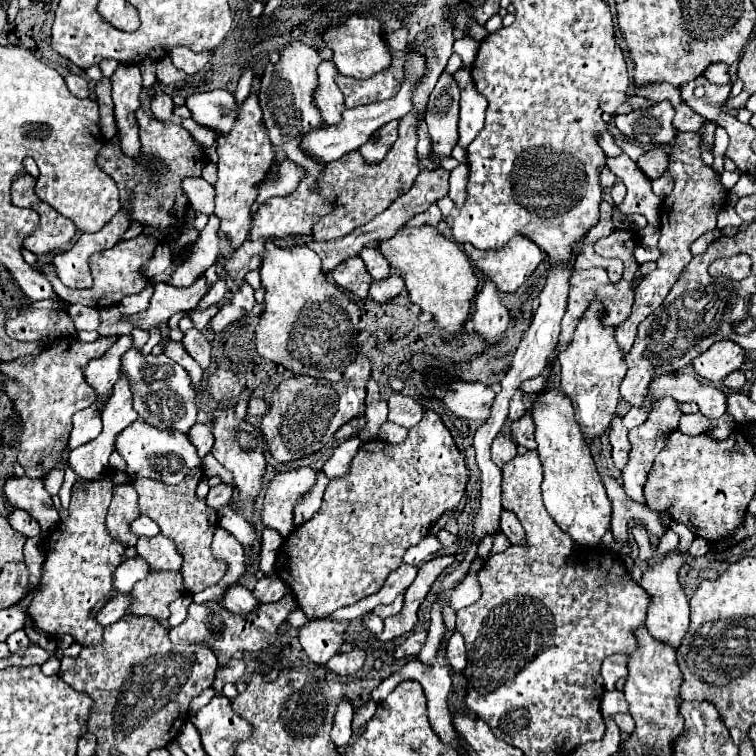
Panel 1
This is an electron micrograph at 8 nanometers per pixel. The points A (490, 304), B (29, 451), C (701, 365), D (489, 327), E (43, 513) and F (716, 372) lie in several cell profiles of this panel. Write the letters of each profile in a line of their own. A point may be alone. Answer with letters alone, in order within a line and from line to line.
A D
B
C F
E

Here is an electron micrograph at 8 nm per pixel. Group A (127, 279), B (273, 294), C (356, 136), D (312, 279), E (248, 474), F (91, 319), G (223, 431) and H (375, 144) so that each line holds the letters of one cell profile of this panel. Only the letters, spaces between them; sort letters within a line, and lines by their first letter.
A
B D
C
E G
F
H

